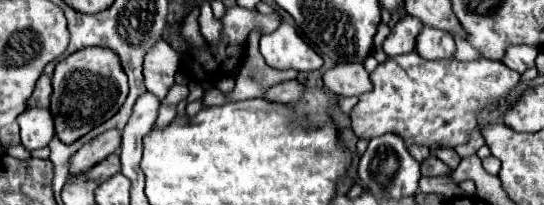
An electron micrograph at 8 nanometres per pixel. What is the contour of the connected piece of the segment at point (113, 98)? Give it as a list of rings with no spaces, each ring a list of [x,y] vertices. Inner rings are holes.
[[[90,46],[78,50],[56,64],[52,74],[52,104],[50,112],[56,124],[56,136],[64,144],[72,144],[82,134],[88,134],[92,128],[110,120],[124,104],[128,96],[128,80],[122,70],[120,58],[112,48]]]

